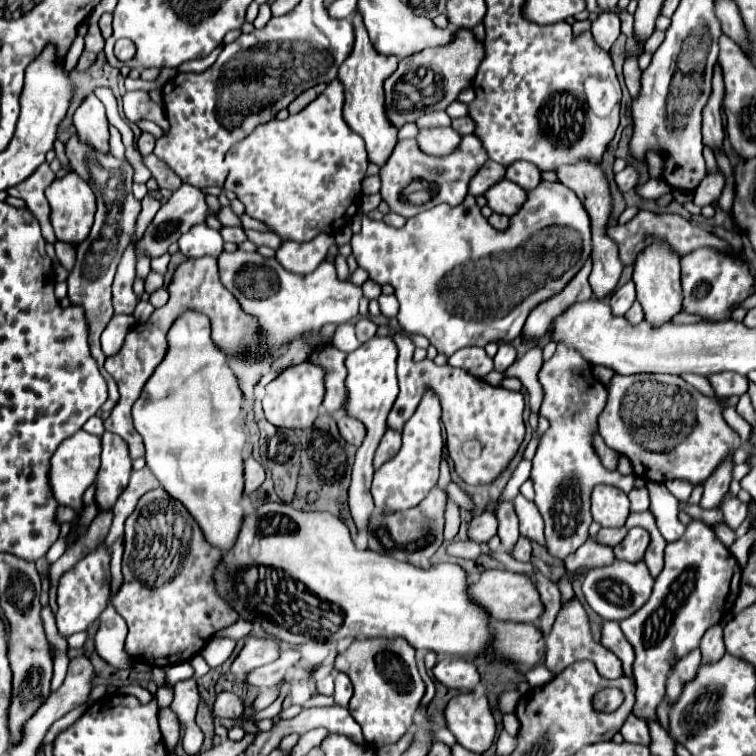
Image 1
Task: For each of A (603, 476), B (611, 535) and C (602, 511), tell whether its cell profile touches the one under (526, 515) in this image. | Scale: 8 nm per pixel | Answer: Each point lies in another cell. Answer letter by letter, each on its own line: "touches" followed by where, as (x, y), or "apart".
A: touches (543, 520)
B: apart
C: apart

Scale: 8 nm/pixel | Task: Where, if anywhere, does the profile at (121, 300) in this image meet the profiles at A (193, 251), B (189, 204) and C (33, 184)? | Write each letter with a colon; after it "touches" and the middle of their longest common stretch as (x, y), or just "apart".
A: apart
B: touches (135, 248)
C: apart

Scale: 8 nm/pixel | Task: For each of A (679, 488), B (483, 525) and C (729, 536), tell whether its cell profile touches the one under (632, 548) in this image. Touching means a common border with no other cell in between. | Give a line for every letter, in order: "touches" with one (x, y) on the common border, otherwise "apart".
A: apart
B: apart
C: apart

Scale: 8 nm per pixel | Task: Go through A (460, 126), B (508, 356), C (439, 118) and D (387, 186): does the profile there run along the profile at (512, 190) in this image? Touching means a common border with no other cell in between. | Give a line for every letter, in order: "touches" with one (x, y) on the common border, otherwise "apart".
A: apart
B: apart
C: apart
D: apart

